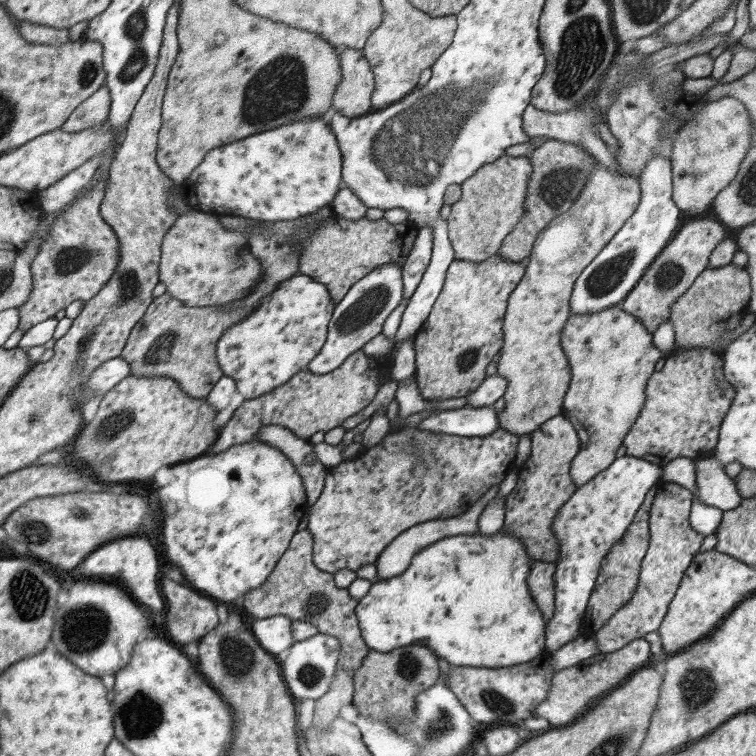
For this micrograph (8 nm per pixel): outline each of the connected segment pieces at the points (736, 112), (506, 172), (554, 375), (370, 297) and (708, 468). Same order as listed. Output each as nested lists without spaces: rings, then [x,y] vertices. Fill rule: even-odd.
[[[734,97],[706,102],[673,138],[671,174],[673,199],[680,210],[704,212],[721,190],[728,187],[740,169],[753,142],[753,121],[744,103]]]
[[[505,154],[482,166],[461,185],[462,195],[451,205],[451,213],[447,219],[447,233],[456,260],[482,262],[498,253],[506,236],[522,218],[531,173],[529,156],[511,157]]]
[[[596,162],[570,210],[552,219],[538,233],[530,256],[525,261],[524,278],[511,292],[503,320],[504,346],[500,350],[501,356],[500,361],[497,362],[496,374],[504,377],[509,383],[503,396],[506,401],[505,408],[498,412],[500,428],[505,431],[518,436],[529,435],[542,423],[554,416],[562,415],[564,398],[572,380],[572,371],[562,350],[561,338],[562,329],[571,316],[570,299],[575,280],[626,224],[638,207],[638,203],[640,203],[640,186],[637,178],[609,171]]]
[[[384,263],[363,276],[347,289],[346,296],[335,305],[330,319],[327,338],[320,352],[308,363],[314,374],[326,374],[338,368],[352,353],[380,334],[388,315],[402,302],[404,294],[402,267],[398,263]]]
[[[712,453],[695,461],[695,476],[698,490],[694,498],[698,501],[724,512],[736,508],[742,502],[734,479],[726,474]]]

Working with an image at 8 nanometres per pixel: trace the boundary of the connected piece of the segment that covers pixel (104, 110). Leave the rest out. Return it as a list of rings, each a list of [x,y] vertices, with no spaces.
[[[100,87],[88,100],[85,100],[72,112],[61,132],[78,133],[87,129],[108,126],[110,114],[110,91],[108,87]]]

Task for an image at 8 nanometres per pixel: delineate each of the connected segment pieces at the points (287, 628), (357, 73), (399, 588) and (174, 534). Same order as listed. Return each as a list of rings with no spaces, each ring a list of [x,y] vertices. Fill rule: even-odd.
[[[286,616],[256,619],[250,628],[265,652],[277,658],[295,643],[292,638],[292,620]]]
[[[343,48],[339,50],[342,82],[338,84],[332,105],[341,116],[355,118],[372,112],[372,92],[375,76],[363,50]]]
[[[500,529],[494,535],[487,536],[481,534],[450,536],[444,540],[438,540],[424,550],[418,552],[418,556],[412,558],[412,564],[406,568],[402,574],[386,578],[386,580],[376,580],[372,583],[370,591],[359,600],[355,608],[355,616],[358,619],[364,642],[375,652],[386,653],[396,650],[396,648],[406,647],[410,644],[422,644],[430,648],[431,652],[438,656],[439,660],[444,660],[451,666],[466,666],[474,668],[504,668],[512,665],[530,662],[536,657],[547,654],[546,651],[546,619],[538,605],[534,602],[527,585],[527,578],[530,576],[530,566],[533,558],[526,553],[524,543],[514,535],[510,535]]]
[[[258,440],[173,465],[174,481],[158,489],[158,502],[164,514],[166,558],[178,570],[179,580],[214,602],[226,604],[262,586],[286,552],[308,508],[306,487],[296,470],[298,467],[280,449]]]

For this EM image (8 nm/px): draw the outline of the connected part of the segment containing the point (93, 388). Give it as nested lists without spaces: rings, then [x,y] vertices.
[[[122,357],[106,360],[94,372],[90,372],[90,378],[85,383],[84,397],[90,398],[92,393],[104,396],[130,374],[130,363]]]

